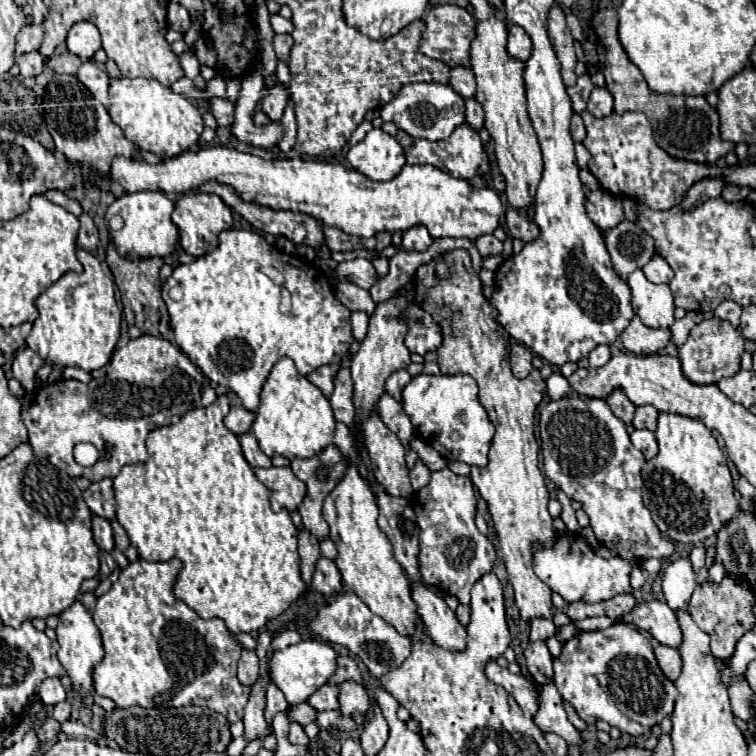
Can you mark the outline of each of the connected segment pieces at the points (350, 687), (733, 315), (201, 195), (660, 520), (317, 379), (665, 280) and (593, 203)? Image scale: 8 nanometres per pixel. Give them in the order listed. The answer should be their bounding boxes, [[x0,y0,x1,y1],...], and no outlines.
[[339,680,371,716],[715,300,741,328],[171,192,233,256],[641,412,737,544],[307,364,339,398],[643,256,673,284],[585,190,625,230]]

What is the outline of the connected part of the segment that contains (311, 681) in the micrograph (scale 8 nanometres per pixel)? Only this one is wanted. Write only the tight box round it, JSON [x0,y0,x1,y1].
[269,638,337,706]

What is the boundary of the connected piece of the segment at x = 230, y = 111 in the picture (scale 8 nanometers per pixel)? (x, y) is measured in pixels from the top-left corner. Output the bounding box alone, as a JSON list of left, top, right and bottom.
[205,96,235,126]

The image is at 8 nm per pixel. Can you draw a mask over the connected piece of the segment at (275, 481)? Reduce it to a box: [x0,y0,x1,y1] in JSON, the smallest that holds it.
[253,466,305,510]

